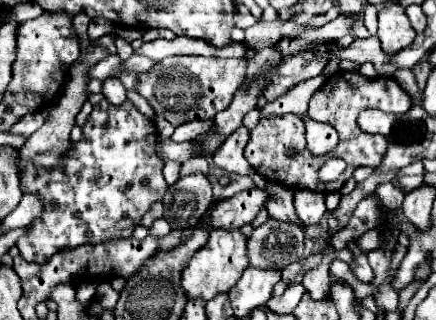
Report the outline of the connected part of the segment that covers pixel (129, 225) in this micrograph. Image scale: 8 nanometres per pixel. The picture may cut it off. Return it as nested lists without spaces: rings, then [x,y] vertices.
[[[102,99],[94,105],[80,141],[72,143],[70,153],[58,165],[52,169],[22,165],[22,193],[40,195],[44,211],[16,241],[20,255],[30,263],[46,263],[60,249],[132,237],[140,217],[154,201],[162,201],[168,189],[156,143],[158,131],[152,119],[142,115],[130,101],[114,107]]]

